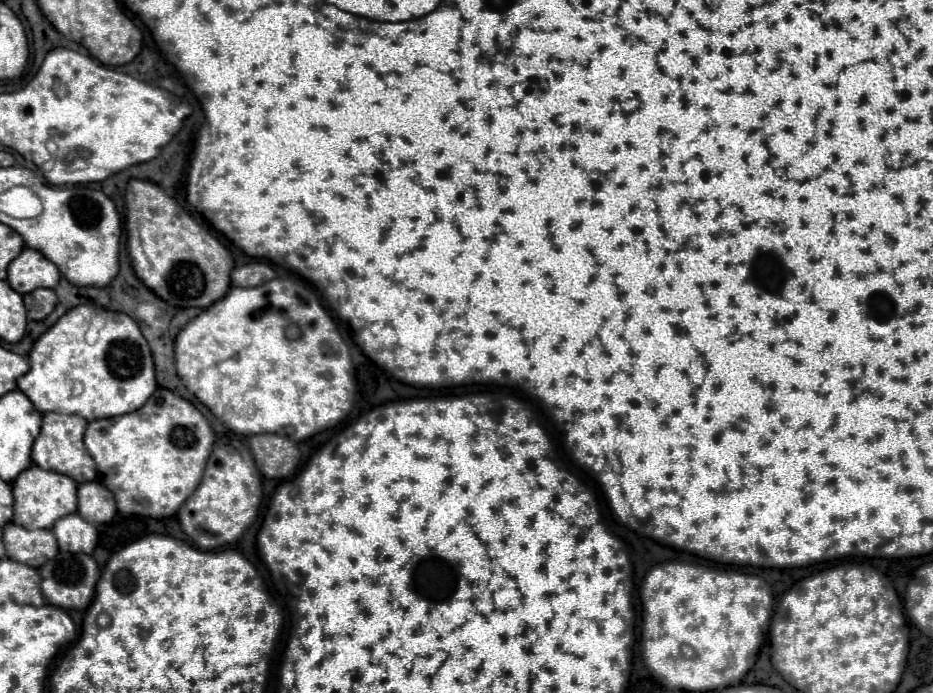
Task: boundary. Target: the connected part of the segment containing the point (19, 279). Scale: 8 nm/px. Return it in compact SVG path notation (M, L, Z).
M24 247L22 253L8 267L8 283L20 295L26 295L40 287L54 289L58 285L58 279L58 267L40 251L30 247Z

